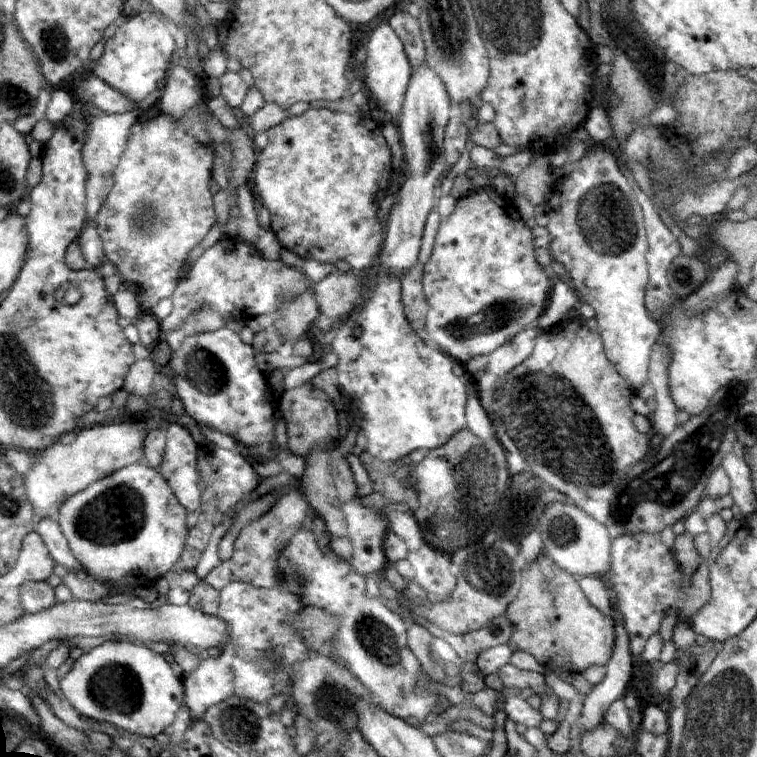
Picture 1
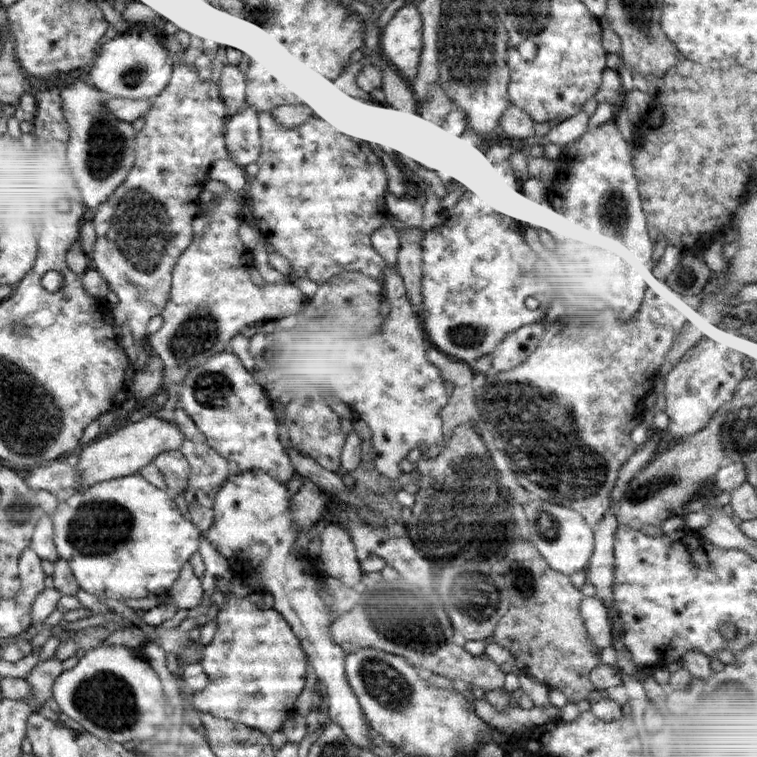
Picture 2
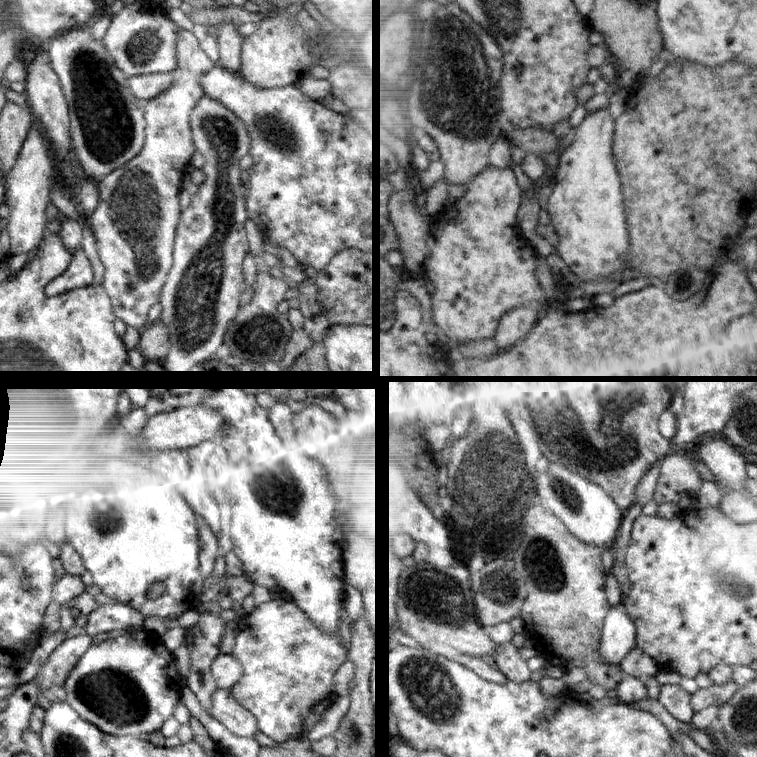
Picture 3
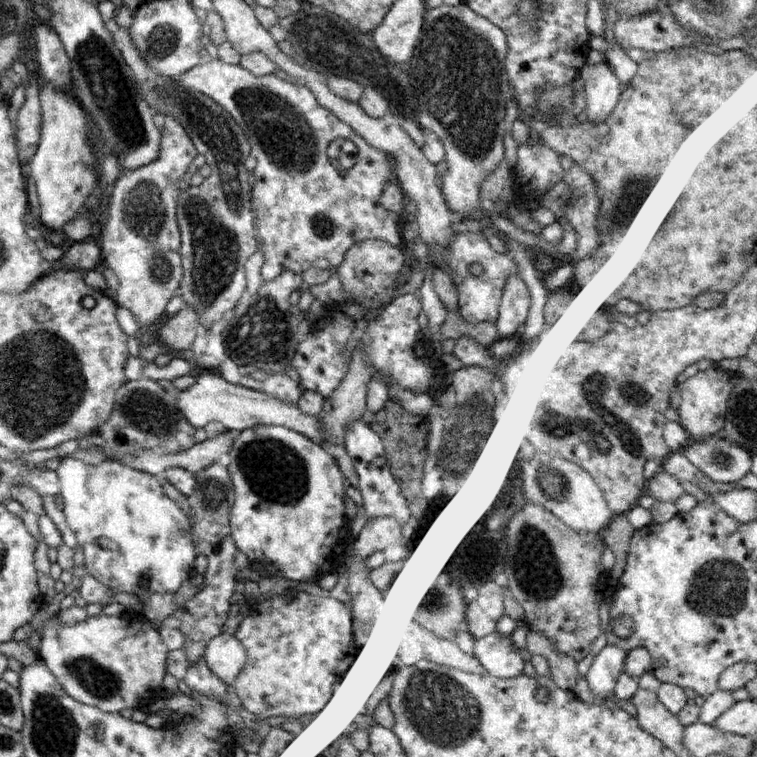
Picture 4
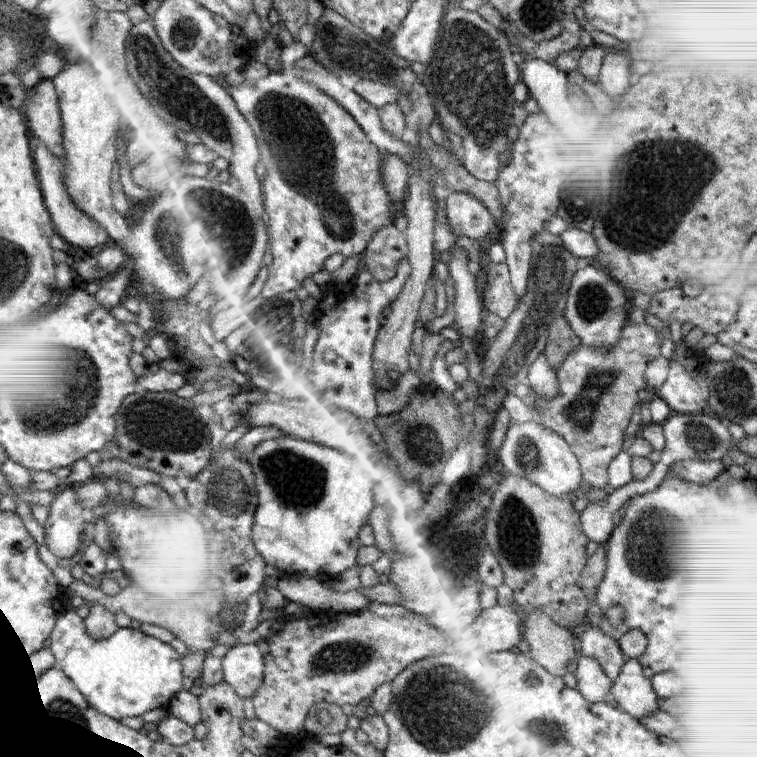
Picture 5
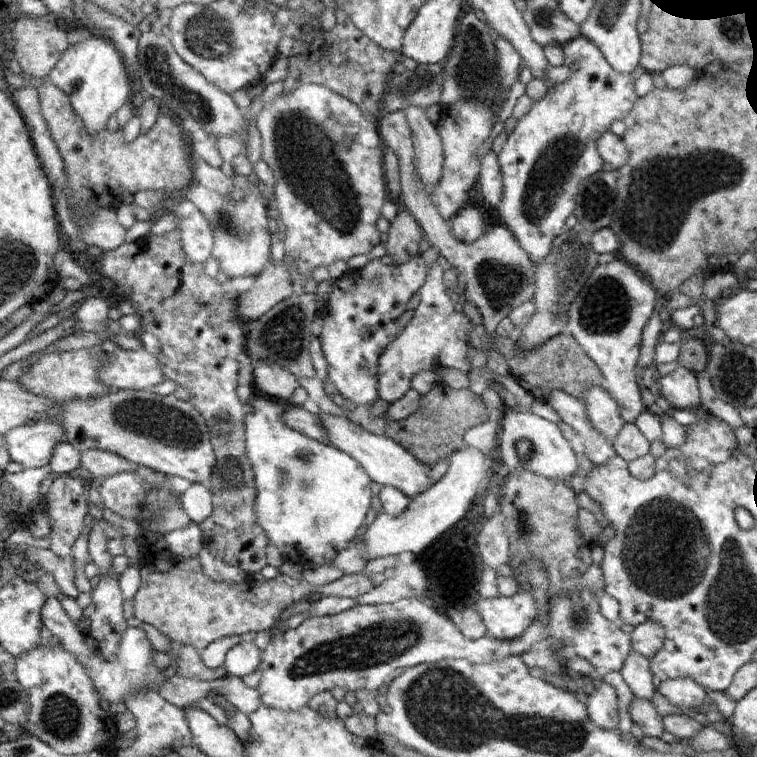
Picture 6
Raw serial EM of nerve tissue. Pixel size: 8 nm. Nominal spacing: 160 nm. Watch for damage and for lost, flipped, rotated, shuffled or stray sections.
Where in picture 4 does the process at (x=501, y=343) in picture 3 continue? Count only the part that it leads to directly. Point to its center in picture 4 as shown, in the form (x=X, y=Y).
(x=515, y=307)

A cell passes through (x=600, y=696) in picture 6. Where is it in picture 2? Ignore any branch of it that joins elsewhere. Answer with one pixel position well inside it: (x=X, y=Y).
(x=595, y=616)

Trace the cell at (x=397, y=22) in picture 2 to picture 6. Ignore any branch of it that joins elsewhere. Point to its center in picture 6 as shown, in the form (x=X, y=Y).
(x=433, y=36)

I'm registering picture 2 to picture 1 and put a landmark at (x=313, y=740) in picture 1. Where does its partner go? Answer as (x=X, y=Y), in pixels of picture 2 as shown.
(x=303, y=754)

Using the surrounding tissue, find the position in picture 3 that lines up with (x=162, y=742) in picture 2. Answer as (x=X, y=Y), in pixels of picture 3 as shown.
(x=174, y=737)

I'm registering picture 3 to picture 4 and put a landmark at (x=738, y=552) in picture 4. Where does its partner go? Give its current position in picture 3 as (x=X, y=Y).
(x=740, y=543)

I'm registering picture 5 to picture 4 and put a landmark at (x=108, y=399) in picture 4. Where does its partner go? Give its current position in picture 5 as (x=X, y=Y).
(x=121, y=411)

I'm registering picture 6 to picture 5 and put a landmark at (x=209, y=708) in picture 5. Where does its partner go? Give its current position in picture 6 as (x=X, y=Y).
(x=206, y=703)

